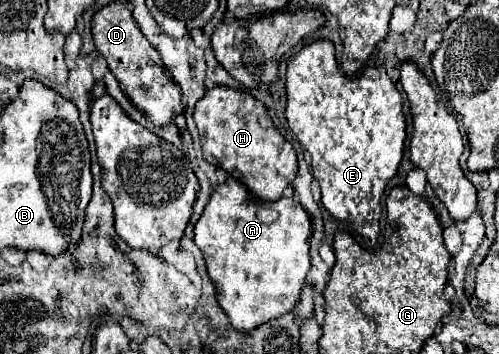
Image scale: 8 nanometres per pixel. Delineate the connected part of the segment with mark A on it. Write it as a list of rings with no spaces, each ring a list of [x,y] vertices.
[[[229,177],[225,183],[215,187],[209,205],[205,205],[199,221],[195,223],[195,243],[205,255],[207,273],[217,289],[217,301],[229,315],[231,325],[237,331],[249,333],[257,325],[281,317],[295,307],[299,293],[309,271],[309,237],[311,237],[311,217],[305,209],[295,203],[293,197],[281,197],[277,201],[263,201],[251,195],[251,191]]]

